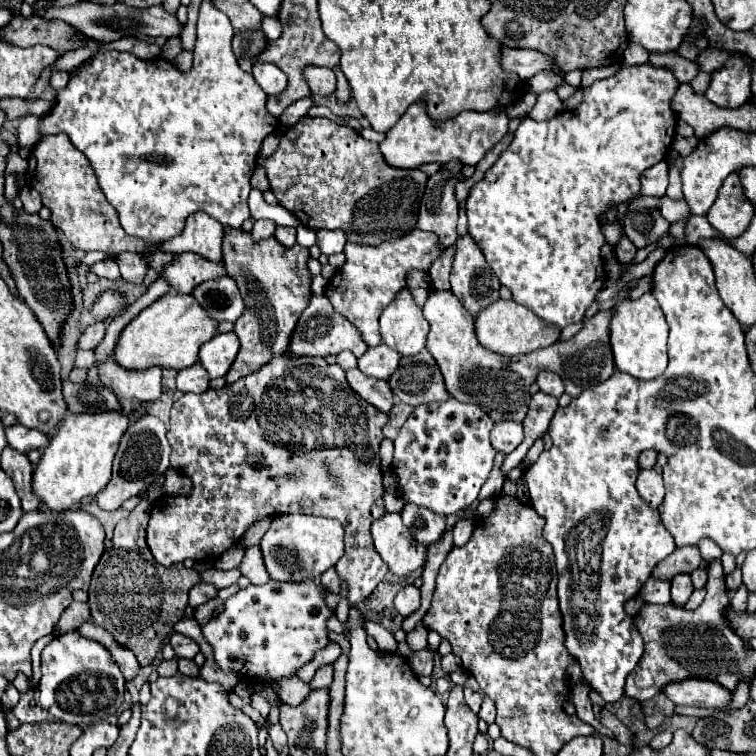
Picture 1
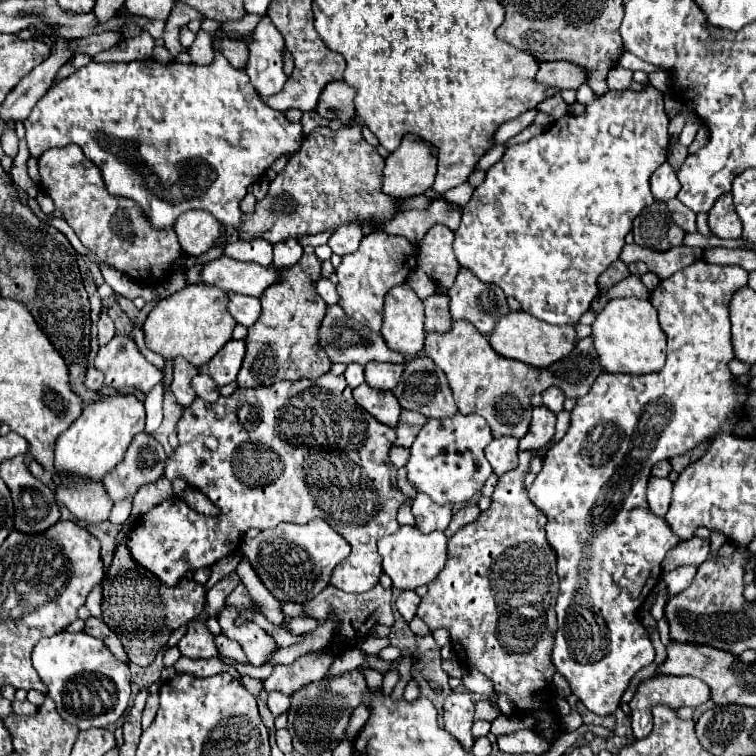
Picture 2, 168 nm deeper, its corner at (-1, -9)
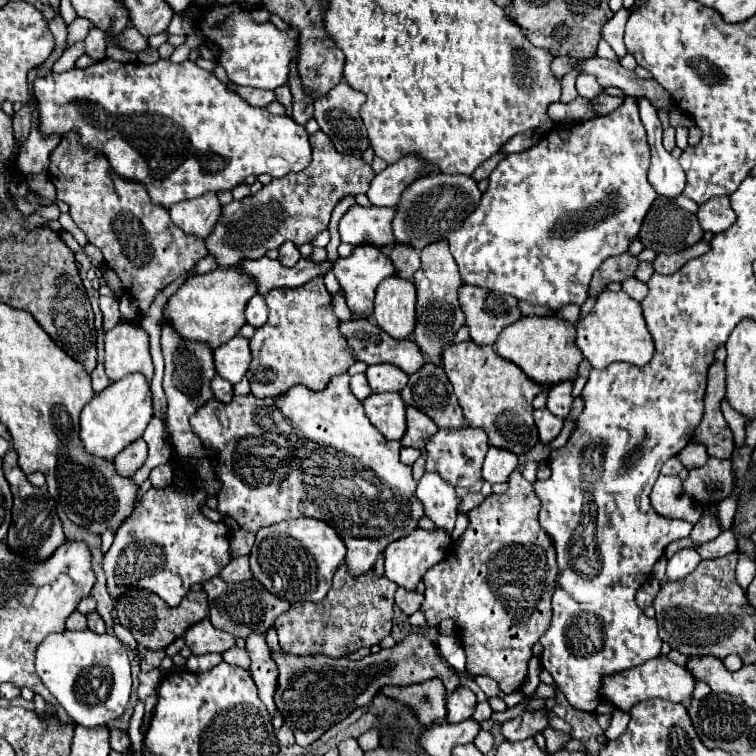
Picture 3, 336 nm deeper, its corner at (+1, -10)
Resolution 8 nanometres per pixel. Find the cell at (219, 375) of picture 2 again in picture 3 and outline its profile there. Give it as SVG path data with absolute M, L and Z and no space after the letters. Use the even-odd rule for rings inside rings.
M240 334L214 350L214 364L218 374L232 384L244 378L250 366L250 360L252 360L252 354L250 354L248 340Z

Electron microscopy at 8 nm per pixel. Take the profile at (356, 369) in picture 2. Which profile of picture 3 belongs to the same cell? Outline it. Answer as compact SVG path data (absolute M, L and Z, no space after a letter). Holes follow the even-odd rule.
M354 374L352 380L350 380L350 390L352 394L362 402L364 398L368 398L368 394L372 392L372 388L368 386L368 380L364 374Z

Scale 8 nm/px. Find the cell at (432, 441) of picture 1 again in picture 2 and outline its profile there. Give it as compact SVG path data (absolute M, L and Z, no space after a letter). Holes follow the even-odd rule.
M462 415L446 417L442 421L428 419L420 429L418 439L410 447L410 459L406 463L408 481L416 489L416 493L426 493L438 505L466 505L474 499L492 475L490 463L484 457L486 445L494 439L488 435L490 427L484 417L478 415Z

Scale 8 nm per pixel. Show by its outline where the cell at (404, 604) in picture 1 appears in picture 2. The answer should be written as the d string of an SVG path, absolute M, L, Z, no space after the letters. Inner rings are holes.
M402 591L402 595L396 599L396 609L406 621L414 619L418 605L420 605L420 597L416 595L416 591Z

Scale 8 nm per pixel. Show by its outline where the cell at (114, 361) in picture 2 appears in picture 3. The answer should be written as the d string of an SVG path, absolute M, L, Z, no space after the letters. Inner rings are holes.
M120 322L104 336L106 342L106 376L110 380L120 380L126 374L142 372L148 380L154 374L154 364L148 348L148 334L132 324Z

